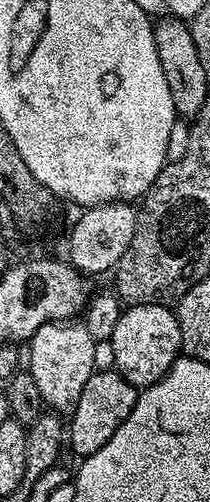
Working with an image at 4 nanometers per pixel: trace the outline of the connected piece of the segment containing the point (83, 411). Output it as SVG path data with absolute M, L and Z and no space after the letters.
M96 369L86 381L75 409L69 414L65 438L70 450L72 448L75 453L79 454L80 459L85 459L93 452L97 452L97 448L105 448L105 444L109 444L109 436L113 436L113 432L117 432L121 424L125 424L129 412L133 412L133 404L138 401L139 390L133 384L129 384L129 380L121 377L118 370Z

